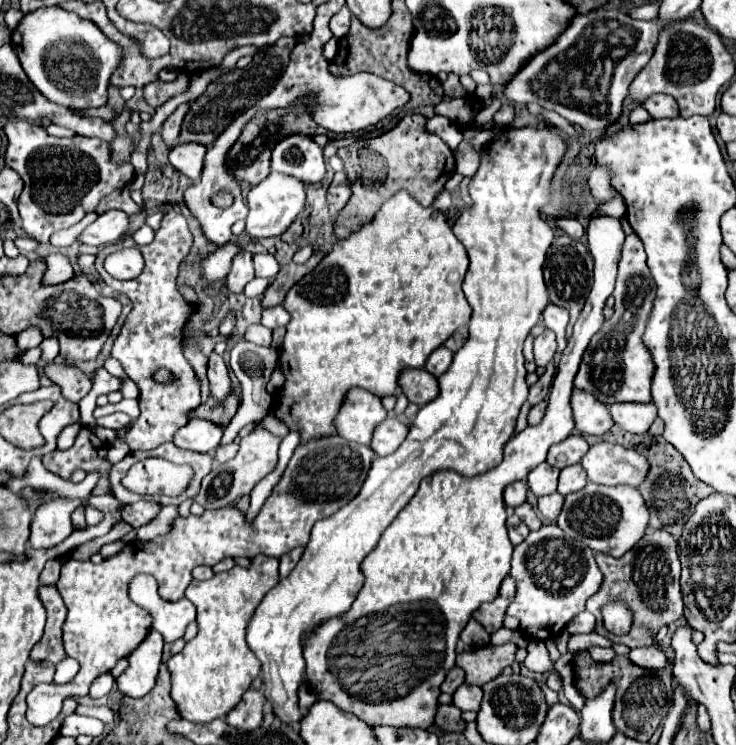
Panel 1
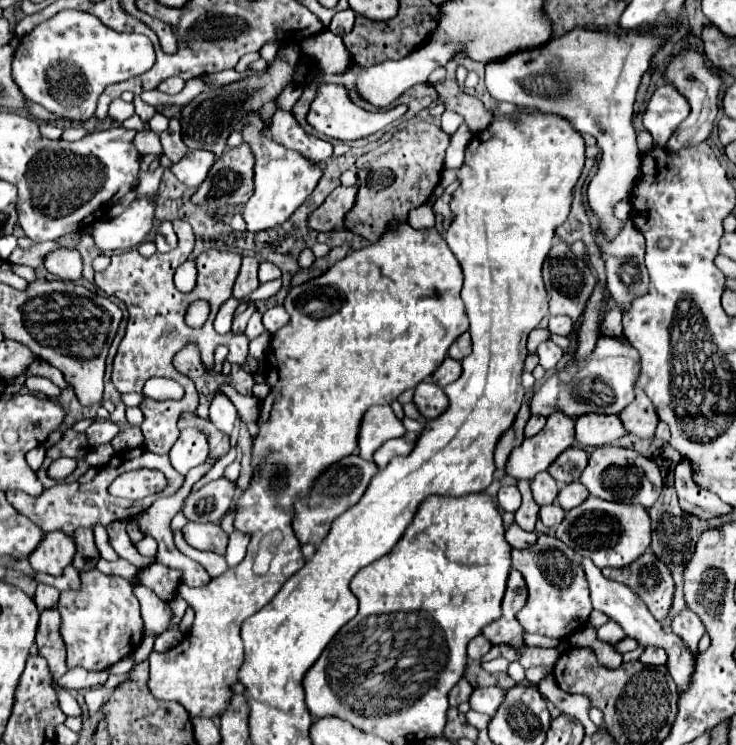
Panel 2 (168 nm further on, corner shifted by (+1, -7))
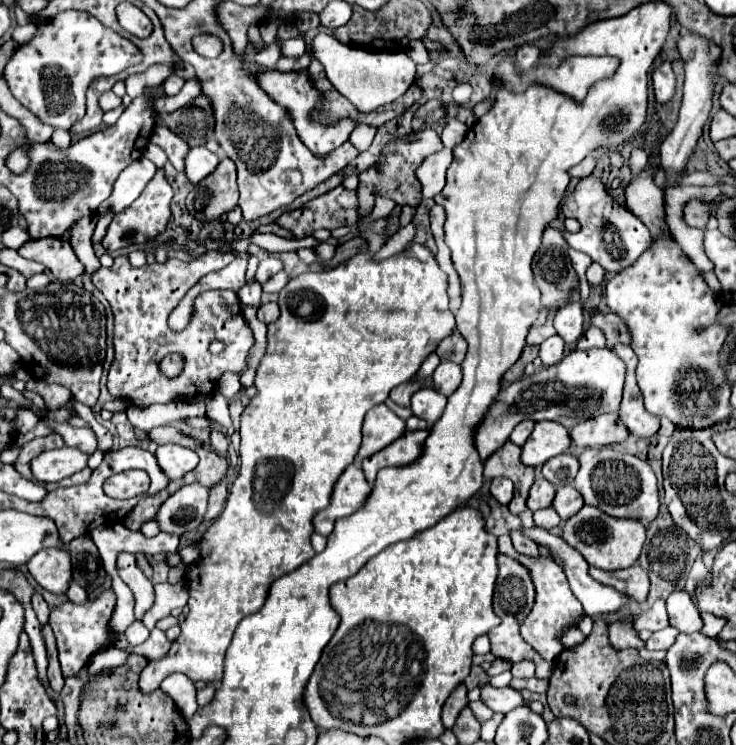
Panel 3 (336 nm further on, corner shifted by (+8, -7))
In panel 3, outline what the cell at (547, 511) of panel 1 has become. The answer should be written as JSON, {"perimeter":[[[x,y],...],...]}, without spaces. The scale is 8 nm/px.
{"perimeter":[[[553,507],[539,509],[539,511],[533,513],[533,517],[535,517],[535,525],[537,525],[537,527],[543,527],[543,529],[555,529],[555,527],[559,527],[559,523],[561,523],[561,519],[559,519],[559,515],[553,511]]]}

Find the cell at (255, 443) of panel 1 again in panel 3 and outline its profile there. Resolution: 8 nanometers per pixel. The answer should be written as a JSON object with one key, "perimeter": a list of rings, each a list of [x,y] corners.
{"perimeter":[[[195,485],[181,487],[175,495],[171,495],[159,509],[157,521],[161,531],[183,535],[195,531],[203,523],[203,515],[207,511],[209,489]]]}

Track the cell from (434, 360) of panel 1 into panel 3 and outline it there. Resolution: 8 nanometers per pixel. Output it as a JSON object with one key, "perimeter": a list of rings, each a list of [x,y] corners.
{"perimeter":[[[451,361],[439,363],[439,367],[433,373],[433,389],[449,397],[459,387],[459,383],[461,383],[461,367]]]}

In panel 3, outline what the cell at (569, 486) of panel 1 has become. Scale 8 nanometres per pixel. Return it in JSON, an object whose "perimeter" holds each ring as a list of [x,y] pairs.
{"perimeter":[[[563,485],[557,489],[557,495],[553,499],[553,507],[559,513],[559,517],[565,521],[583,507],[583,497],[579,495],[579,491],[575,487]]]}

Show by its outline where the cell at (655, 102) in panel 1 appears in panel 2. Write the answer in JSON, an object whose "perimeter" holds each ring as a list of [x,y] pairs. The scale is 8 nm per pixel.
{"perimeter":[[[666,83],[654,91],[644,111],[644,127],[654,137],[656,147],[666,147],[666,141],[672,137],[676,127],[688,117],[690,105],[680,91]]]}

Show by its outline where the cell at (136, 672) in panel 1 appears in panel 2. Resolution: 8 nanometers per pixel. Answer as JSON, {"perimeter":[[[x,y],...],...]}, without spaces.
{"perimeter":[[[172,627],[172,629],[164,631],[162,635],[158,635],[158,639],[156,639],[156,643],[154,643],[154,651],[166,651],[166,649],[170,649],[172,645],[180,643],[180,639],[182,639],[180,629],[178,629],[178,627]]]}

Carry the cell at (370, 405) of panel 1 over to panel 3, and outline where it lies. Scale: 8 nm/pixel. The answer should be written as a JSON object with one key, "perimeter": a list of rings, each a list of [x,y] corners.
{"perimeter":[[[377,405],[371,411],[367,411],[363,421],[363,443],[355,457],[355,463],[359,465],[359,457],[369,457],[377,453],[379,449],[393,443],[397,437],[401,437],[405,431],[405,421],[399,419],[387,405]]]}

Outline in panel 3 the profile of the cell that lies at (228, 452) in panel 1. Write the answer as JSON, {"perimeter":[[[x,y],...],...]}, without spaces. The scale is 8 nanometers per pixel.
{"perimeter":[[[217,483],[215,487],[211,487],[211,497],[209,497],[209,509],[205,513],[205,521],[211,521],[215,517],[219,517],[219,513],[223,511],[227,499],[227,485],[225,483]]]}

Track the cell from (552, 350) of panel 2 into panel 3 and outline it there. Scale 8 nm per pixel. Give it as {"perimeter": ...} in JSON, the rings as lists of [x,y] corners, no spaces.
{"perimeter":[[[553,335],[549,339],[545,339],[541,345],[539,345],[539,359],[543,361],[545,367],[549,365],[555,365],[563,359],[563,339],[559,335]]]}

